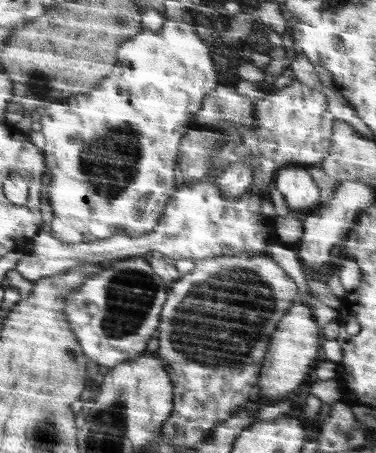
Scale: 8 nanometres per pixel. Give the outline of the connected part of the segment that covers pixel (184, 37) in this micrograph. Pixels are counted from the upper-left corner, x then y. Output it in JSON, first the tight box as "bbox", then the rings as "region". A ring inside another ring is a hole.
{"bbox":[42,21,218,244],"region":[[[165,21],[165,26],[159,31],[145,30],[141,32],[136,38],[128,40],[120,47],[119,62],[117,65],[124,67],[124,71],[118,71],[112,75],[112,79],[104,81],[102,87],[98,87],[96,91],[88,94],[76,94],[74,99],[68,99],[68,101],[58,101],[54,105],[50,105],[42,112],[42,131],[48,139],[45,145],[46,151],[48,151],[48,167],[52,171],[52,185],[50,185],[50,199],[52,199],[52,207],[54,213],[60,213],[55,215],[56,221],[52,225],[52,233],[55,238],[60,241],[69,244],[76,243],[90,243],[94,239],[108,239],[108,237],[114,237],[118,233],[130,233],[130,235],[144,235],[144,233],[150,233],[158,227],[160,219],[163,219],[163,215],[166,214],[167,207],[171,203],[171,199],[175,193],[182,187],[183,184],[176,181],[176,163],[179,163],[180,158],[180,146],[184,139],[184,134],[188,125],[194,121],[194,113],[200,109],[202,105],[202,99],[216,89],[216,83],[218,83],[218,73],[214,69],[214,63],[212,63],[212,57],[210,57],[210,51],[208,47],[204,45],[204,41],[194,33],[192,25],[186,25],[184,21]]]}

